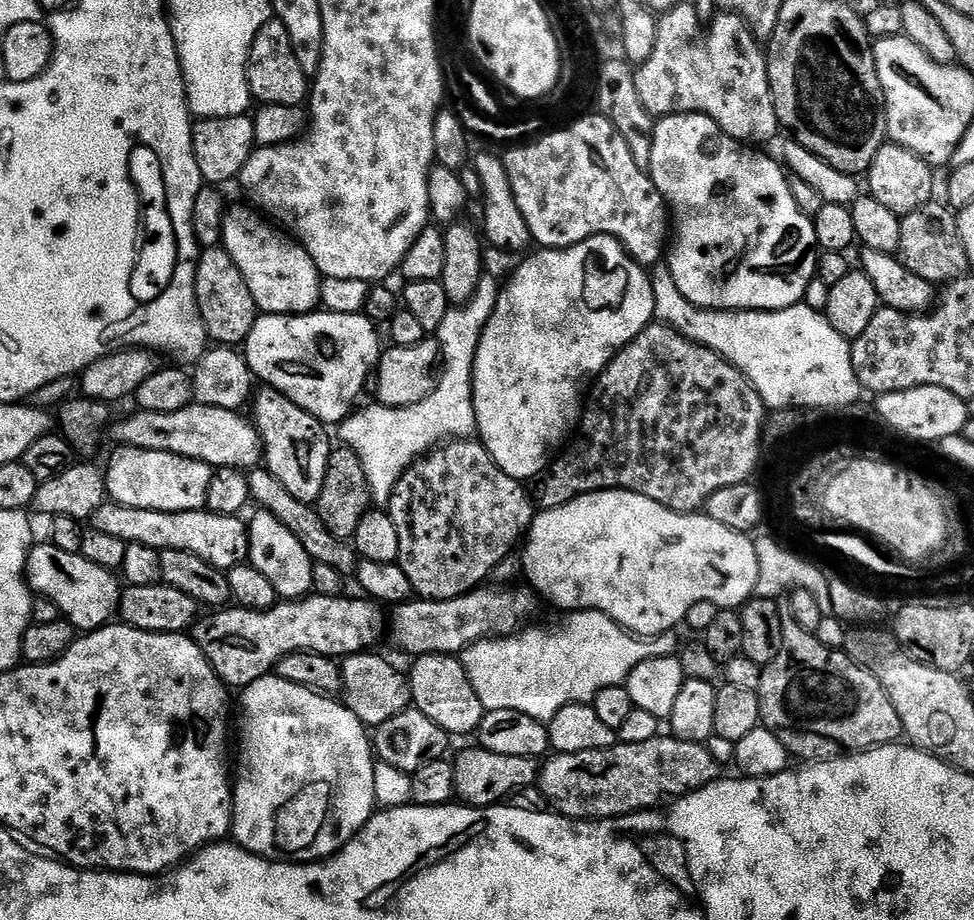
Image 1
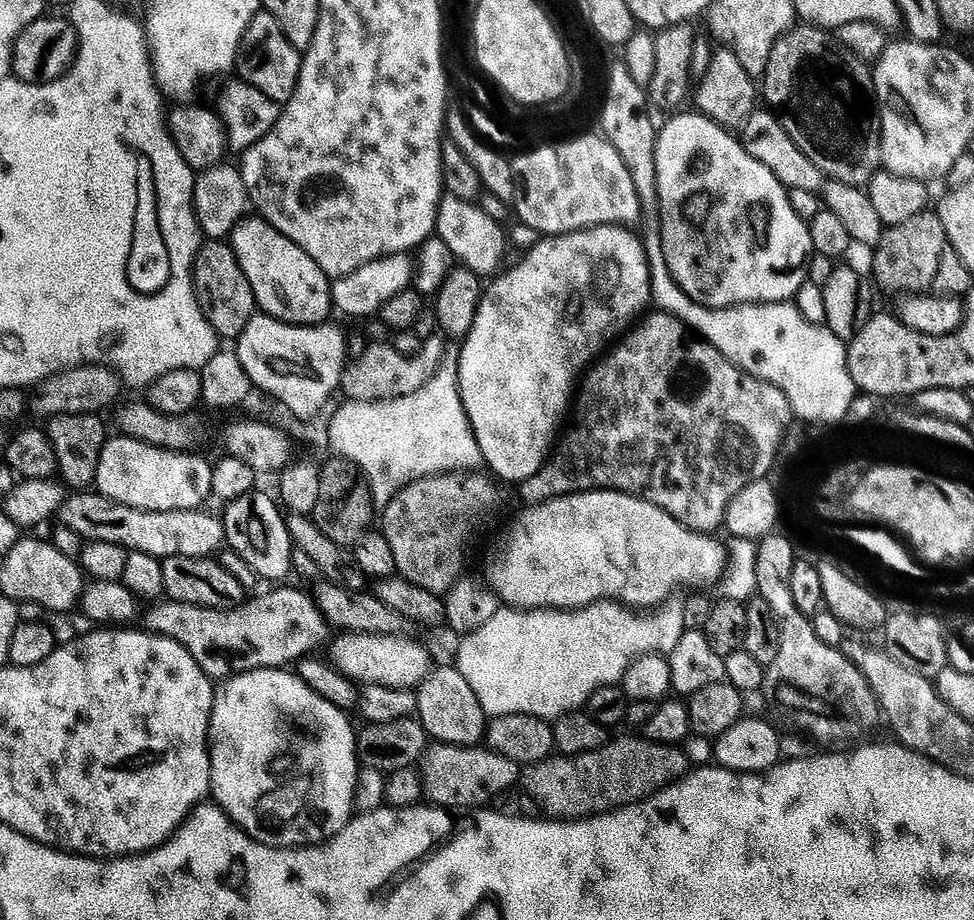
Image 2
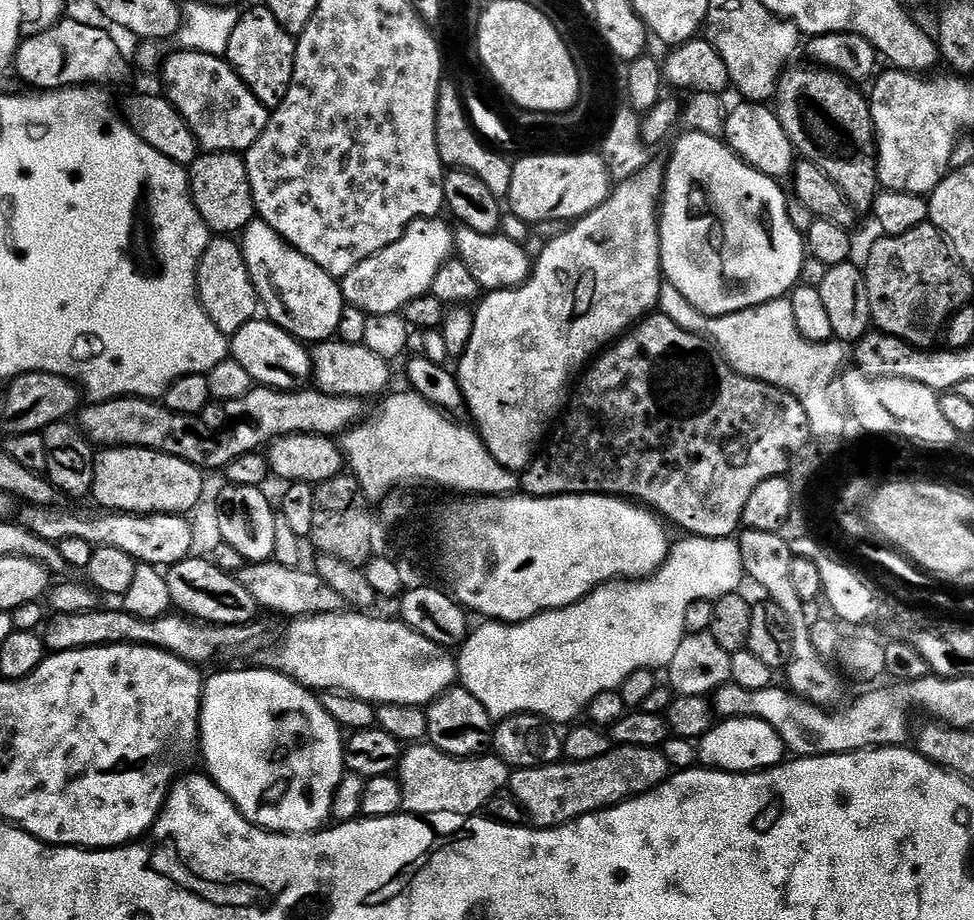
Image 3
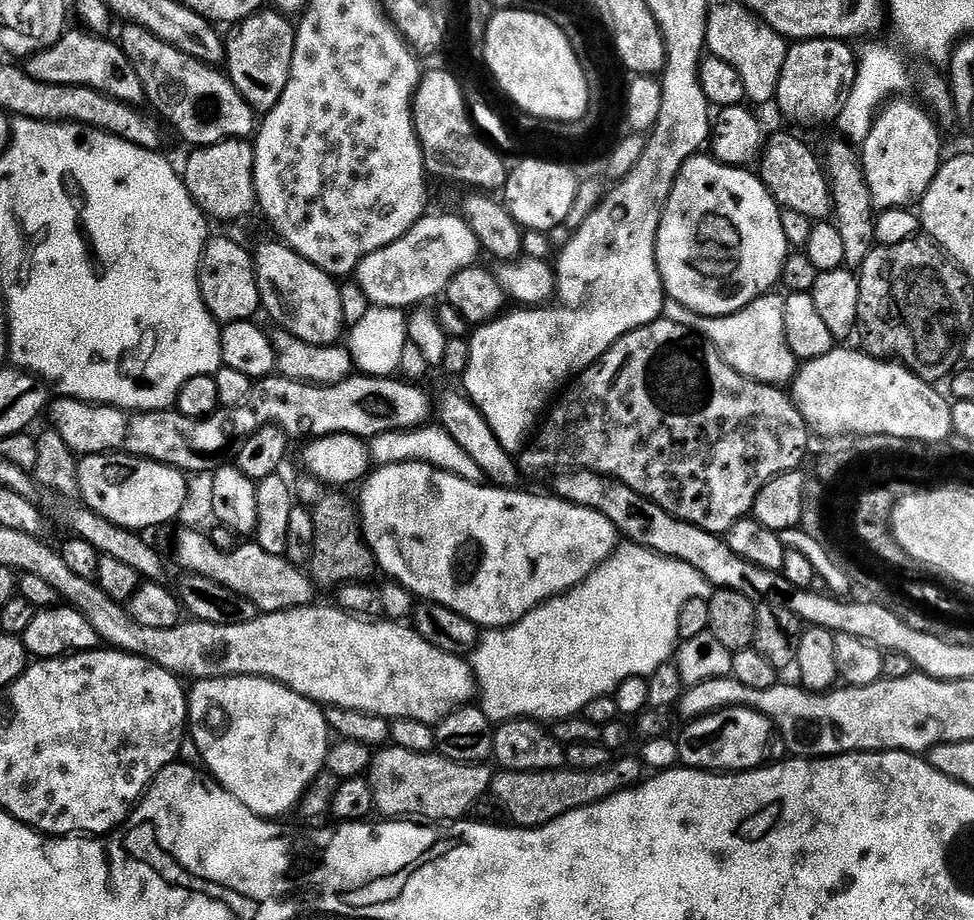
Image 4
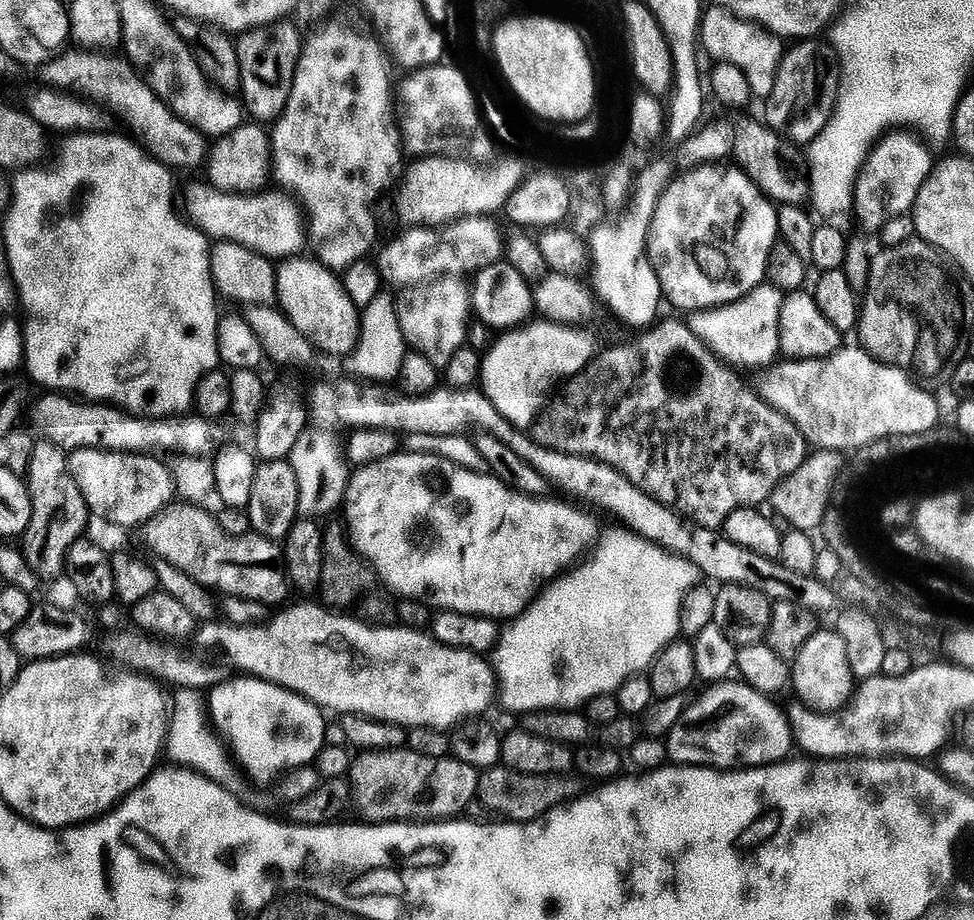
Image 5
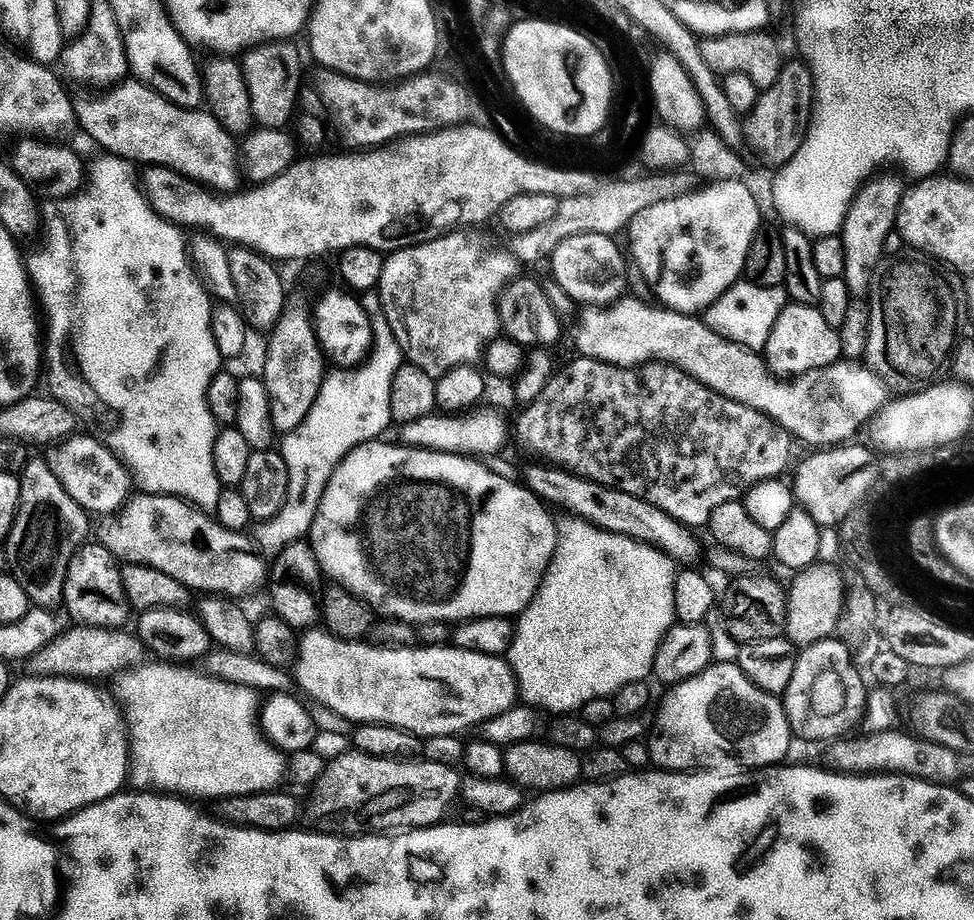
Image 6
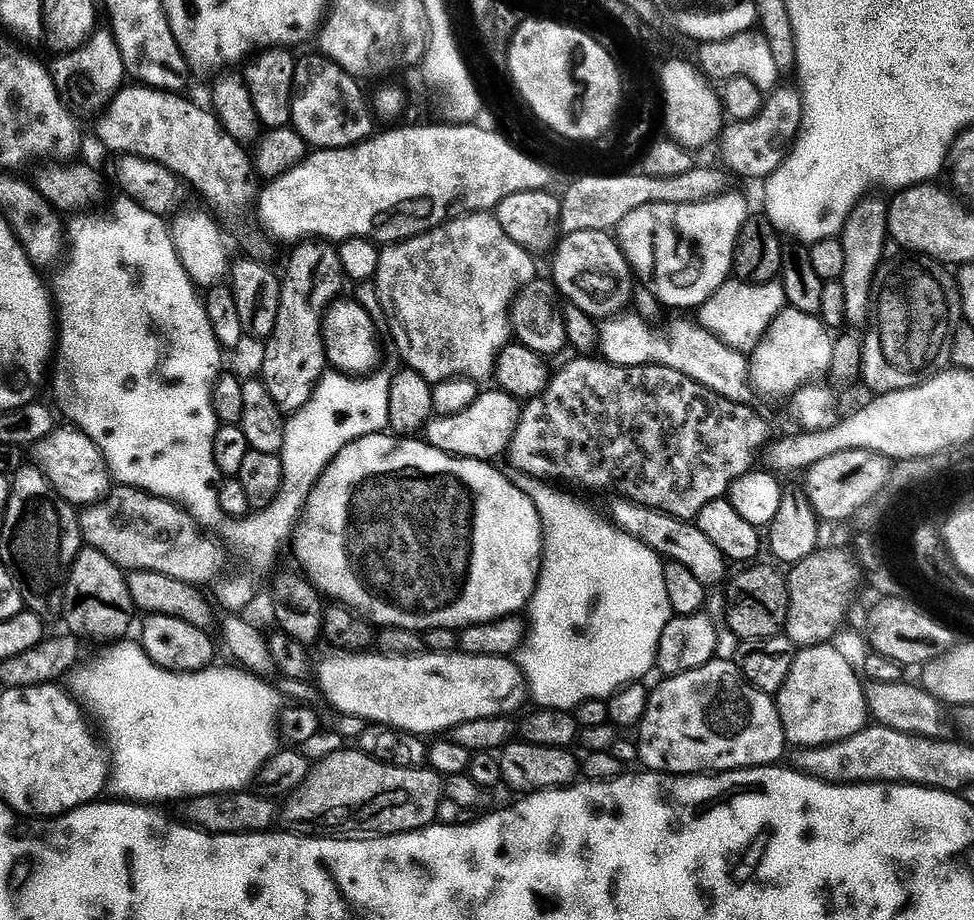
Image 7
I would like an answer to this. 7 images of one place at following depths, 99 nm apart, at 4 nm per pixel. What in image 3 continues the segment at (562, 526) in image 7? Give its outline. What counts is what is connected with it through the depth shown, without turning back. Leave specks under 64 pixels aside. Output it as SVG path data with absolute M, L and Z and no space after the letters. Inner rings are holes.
M689 535L688 540L680 540L671 545L668 559L658 571L652 573L647 578L617 578L610 584L603 584L601 588L595 588L588 596L584 596L578 602L574 602L565 608L553 608L551 612L543 612L534 618L524 620L521 624L505 624L503 622L484 622L481 628L473 627L469 631L467 640L460 645L458 649L458 680L459 683L470 694L474 694L474 698L478 698L478 702L482 702L482 706L486 706L486 710L493 718L493 721L499 722L505 720L507 716L518 716L522 712L531 712L533 716L542 716L549 722L557 722L556 720L572 720L575 721L576 715L583 713L595 696L603 692L614 692L619 689L626 678L630 678L630 674L634 674L643 668L649 670L660 670L668 666L674 654L678 651L678 646L685 638L686 626L686 610L690 610L690 606L699 600L711 600L713 602L721 600L724 596L731 596L737 591L736 588L740 583L745 583L746 573L744 563L742 562L742 554L740 553L740 545L735 539L725 538L723 540L707 540L705 536Z

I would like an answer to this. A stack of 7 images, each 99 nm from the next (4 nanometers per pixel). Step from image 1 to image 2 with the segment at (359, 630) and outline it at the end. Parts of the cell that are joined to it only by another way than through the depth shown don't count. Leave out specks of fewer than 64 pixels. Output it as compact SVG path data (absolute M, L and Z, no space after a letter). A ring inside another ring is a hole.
M288 586L277 587L280 588L277 592L245 603L232 612L219 612L168 598L151 607L154 609L148 614L146 628L154 636L178 642L178 646L186 649L190 658L194 658L194 662L198 662L198 666L202 666L214 682L223 682L244 672L257 672L263 668L284 670L311 657L315 653L312 651L324 639L327 641L330 633L330 625L313 597L284 587Z

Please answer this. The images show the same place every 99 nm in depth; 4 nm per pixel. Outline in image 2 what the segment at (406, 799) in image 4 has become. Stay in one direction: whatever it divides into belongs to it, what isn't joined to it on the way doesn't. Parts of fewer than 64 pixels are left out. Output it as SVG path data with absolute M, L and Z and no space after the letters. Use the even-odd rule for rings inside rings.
M433 743L424 754L424 759L418 768L419 774L424 780L424 800L429 805L441 810L447 808L468 808L464 810L480 810L491 800L499 798L503 792L508 792L512 787L519 785L522 780L521 765L510 762L510 758L502 758L496 752L484 746L475 748L455 748L452 744Z

